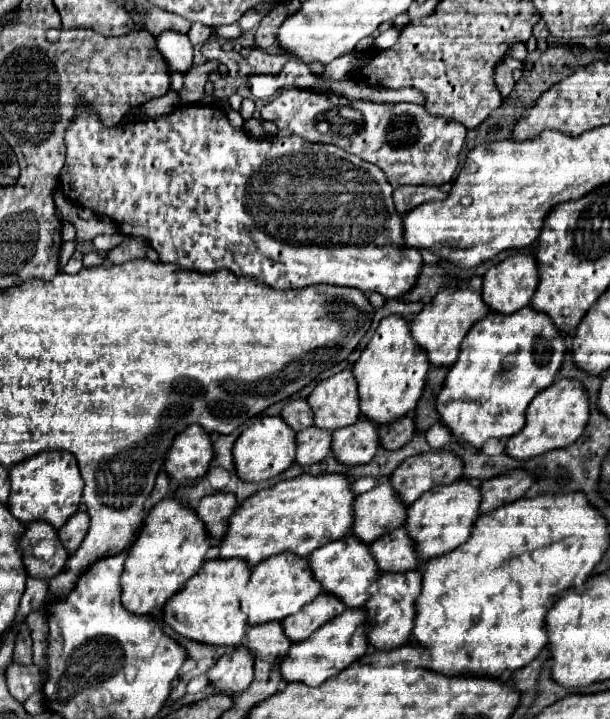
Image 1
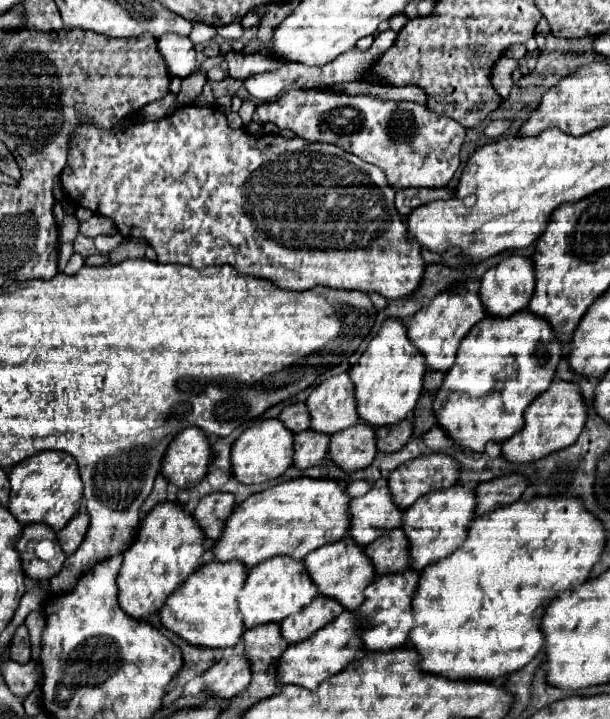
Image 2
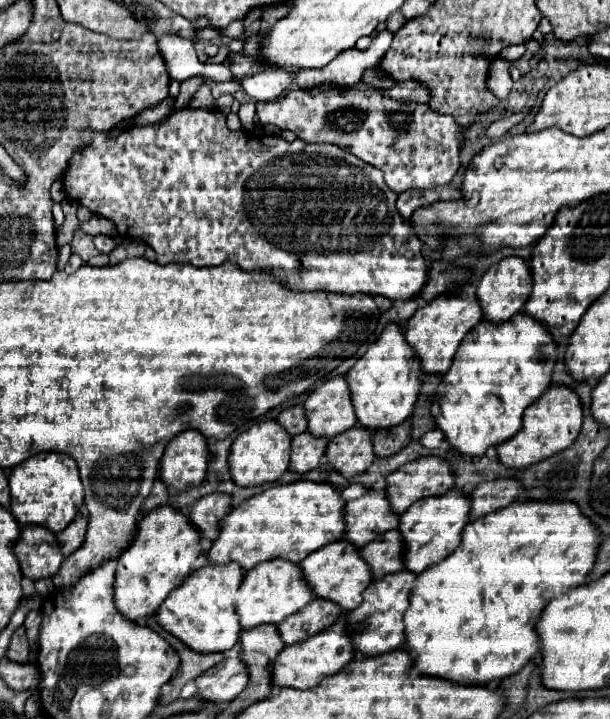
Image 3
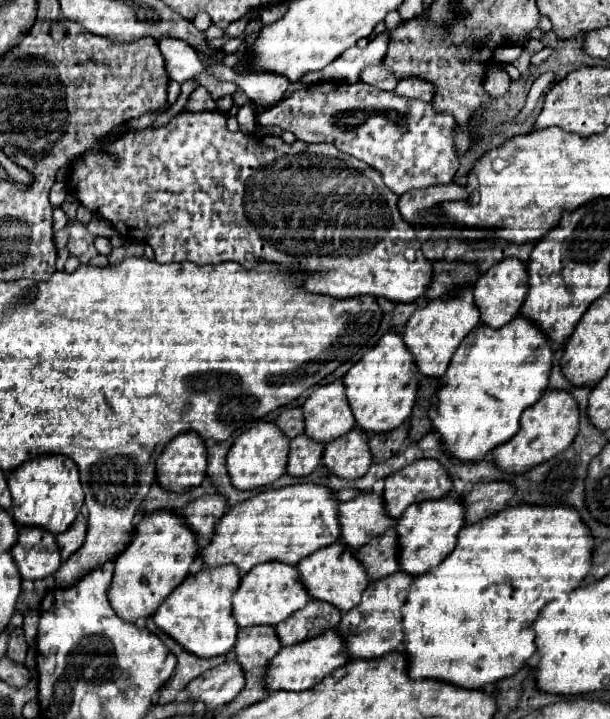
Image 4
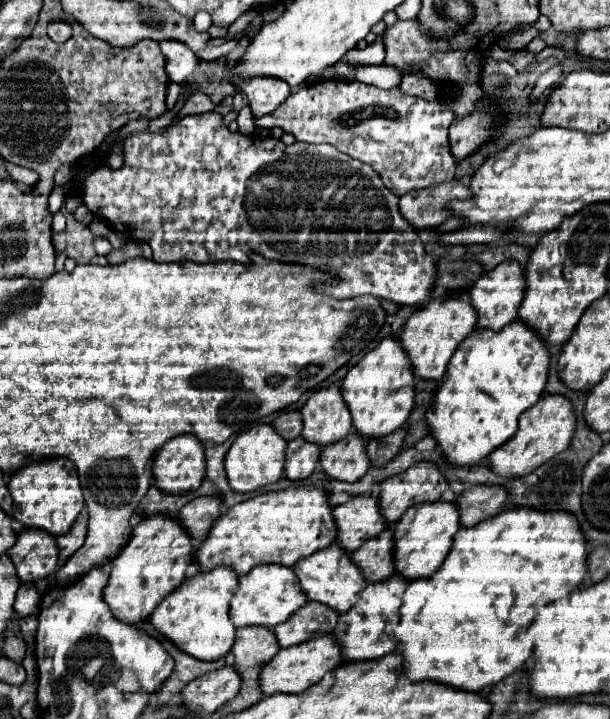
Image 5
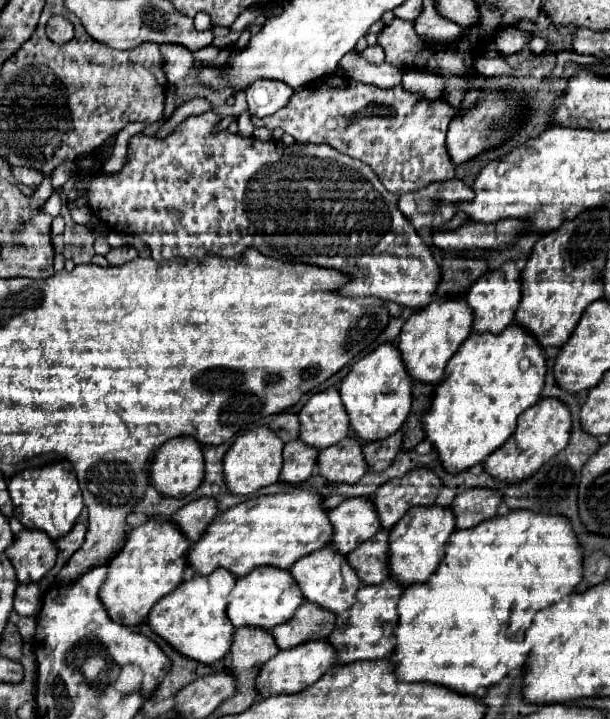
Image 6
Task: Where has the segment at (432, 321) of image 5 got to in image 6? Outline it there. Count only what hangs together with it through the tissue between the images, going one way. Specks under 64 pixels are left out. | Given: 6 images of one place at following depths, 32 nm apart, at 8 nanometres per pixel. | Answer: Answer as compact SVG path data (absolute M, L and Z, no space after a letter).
M434 300L426 308L416 310L400 332L398 348L406 356L408 372L412 378L422 382L438 382L444 374L448 360L454 356L458 346L468 338L474 324L474 312L468 302L462 300Z

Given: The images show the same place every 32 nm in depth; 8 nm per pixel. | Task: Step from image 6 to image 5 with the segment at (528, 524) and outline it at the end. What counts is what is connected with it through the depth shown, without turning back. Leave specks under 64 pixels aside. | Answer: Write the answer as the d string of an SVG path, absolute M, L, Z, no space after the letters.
M518 506L472 528L460 528L442 566L430 578L412 580L408 592L404 592L398 628L404 676L410 680L434 680L468 692L480 692L484 686L500 682L514 670L524 668L532 656L534 648L526 646L526 628L532 626L540 608L568 596L569 588L577 589L586 574L588 540L572 512Z

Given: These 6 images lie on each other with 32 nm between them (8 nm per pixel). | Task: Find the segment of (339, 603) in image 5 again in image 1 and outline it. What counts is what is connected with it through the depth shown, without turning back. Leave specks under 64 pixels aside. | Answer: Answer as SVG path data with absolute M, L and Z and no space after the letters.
M354 534L344 536L344 540L334 540L334 542L324 544L324 548L318 548L312 556L308 556L308 560L310 560L312 572L322 582L324 592L338 596L350 608L364 606L366 600L370 598L368 588L376 584L380 578L380 568L374 556L370 554L370 544L362 542Z

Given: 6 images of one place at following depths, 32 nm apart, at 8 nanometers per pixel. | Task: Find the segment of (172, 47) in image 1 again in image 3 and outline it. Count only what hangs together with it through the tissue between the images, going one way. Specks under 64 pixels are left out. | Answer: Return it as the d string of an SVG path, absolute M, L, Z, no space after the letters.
M164 34L158 38L158 48L164 56L170 78L186 80L190 76L204 76L216 82L230 81L232 74L225 64L200 64L194 42L176 34Z

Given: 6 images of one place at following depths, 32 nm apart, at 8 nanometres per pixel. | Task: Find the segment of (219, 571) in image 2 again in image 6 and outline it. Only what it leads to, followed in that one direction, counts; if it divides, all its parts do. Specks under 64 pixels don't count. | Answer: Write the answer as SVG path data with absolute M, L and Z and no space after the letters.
M216 568L208 576L196 574L194 578L182 582L176 592L164 596L164 600L160 600L156 608L152 608L152 612L148 614L148 624L186 658L204 664L218 662L228 654L234 638L234 626L230 624L226 614L228 596L234 584L236 576L224 568Z

